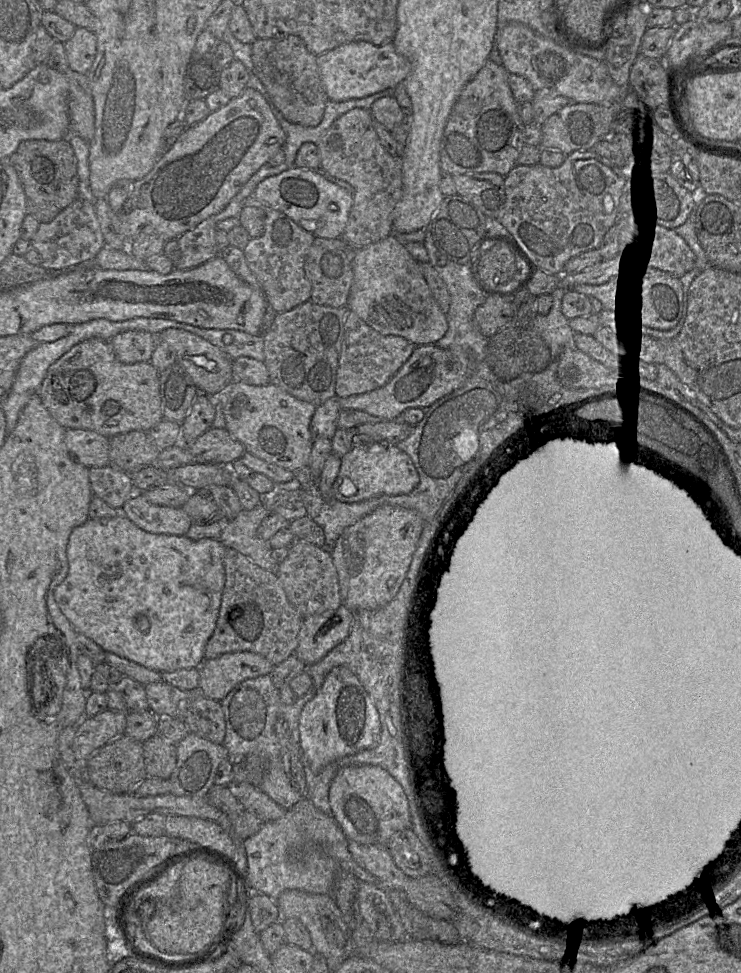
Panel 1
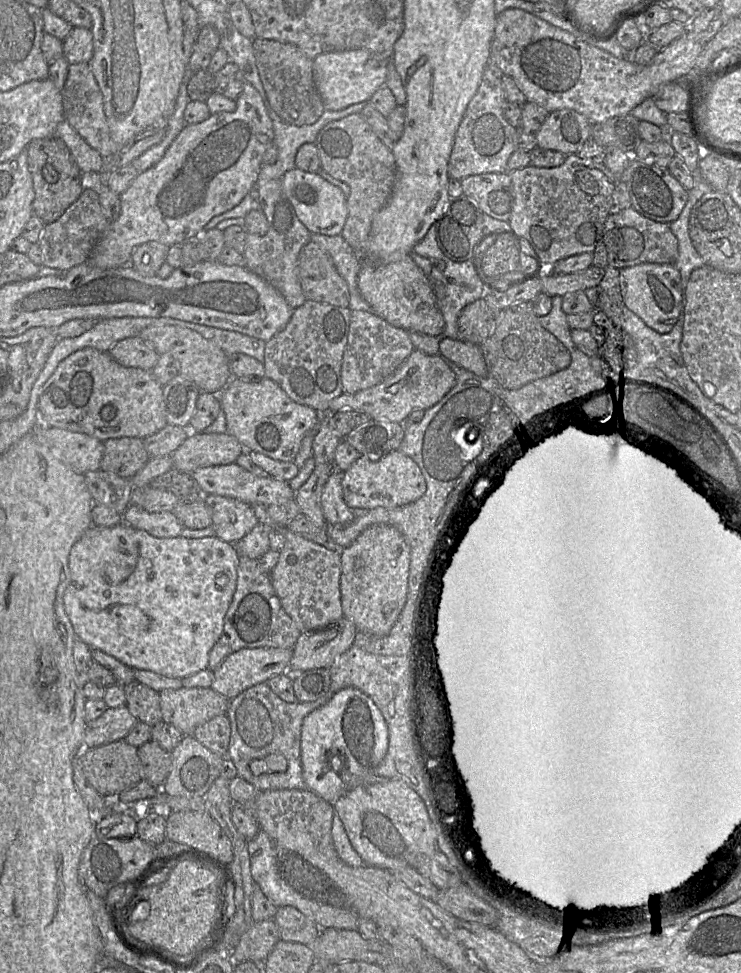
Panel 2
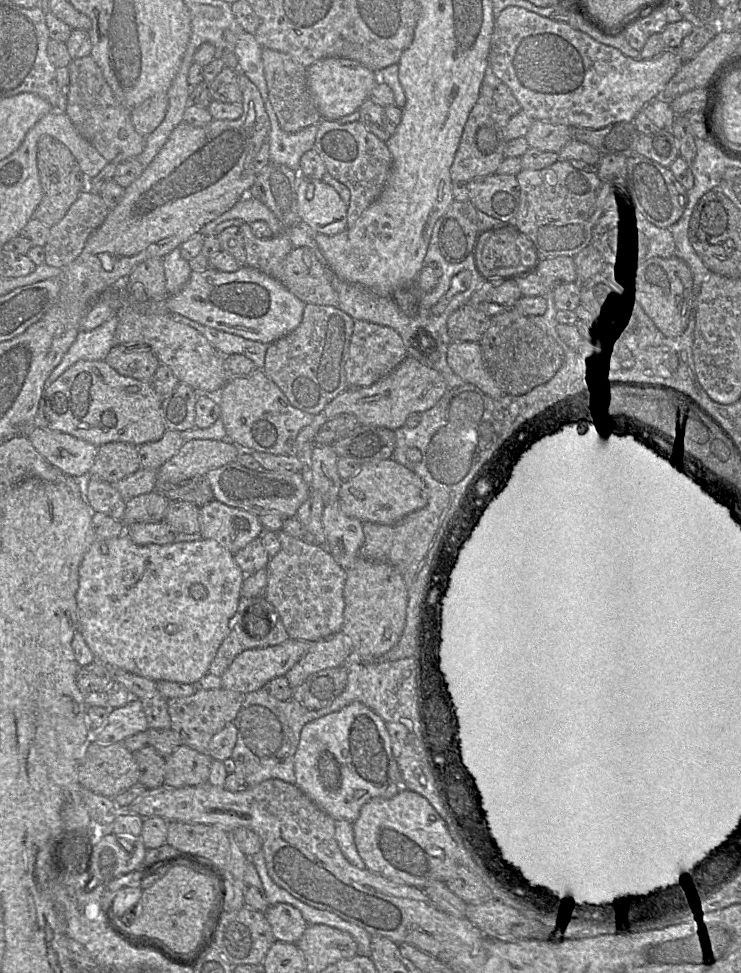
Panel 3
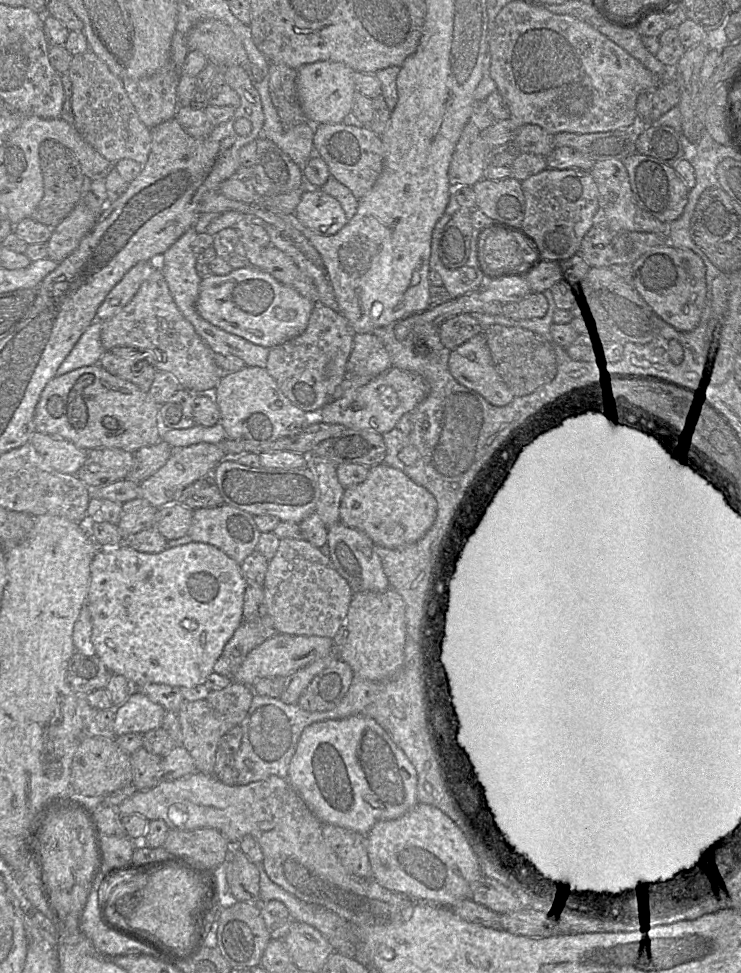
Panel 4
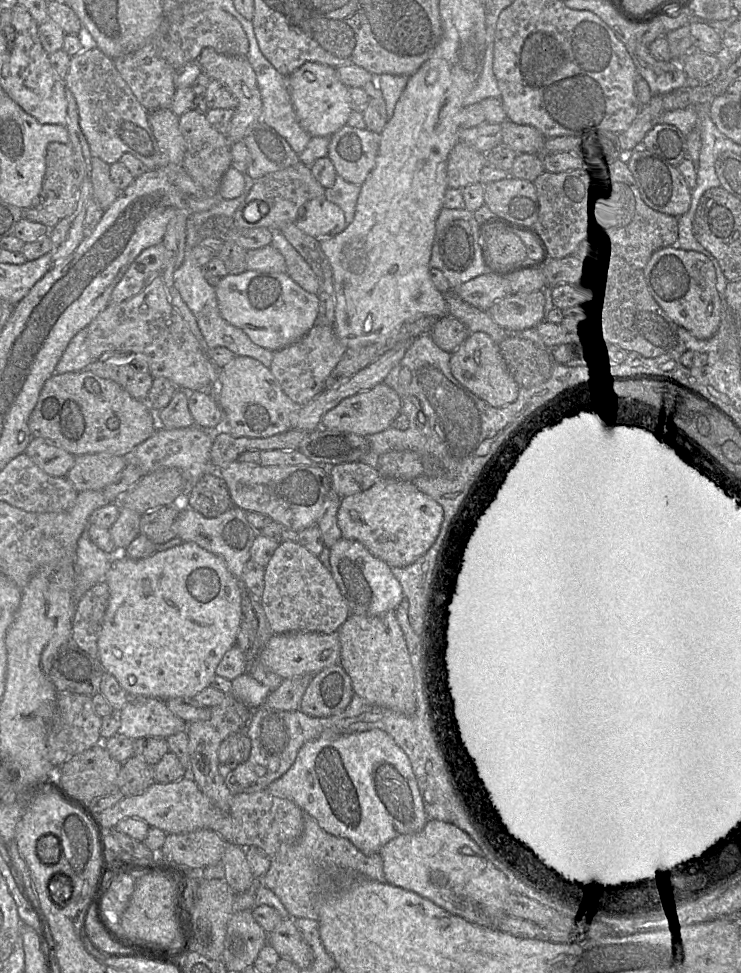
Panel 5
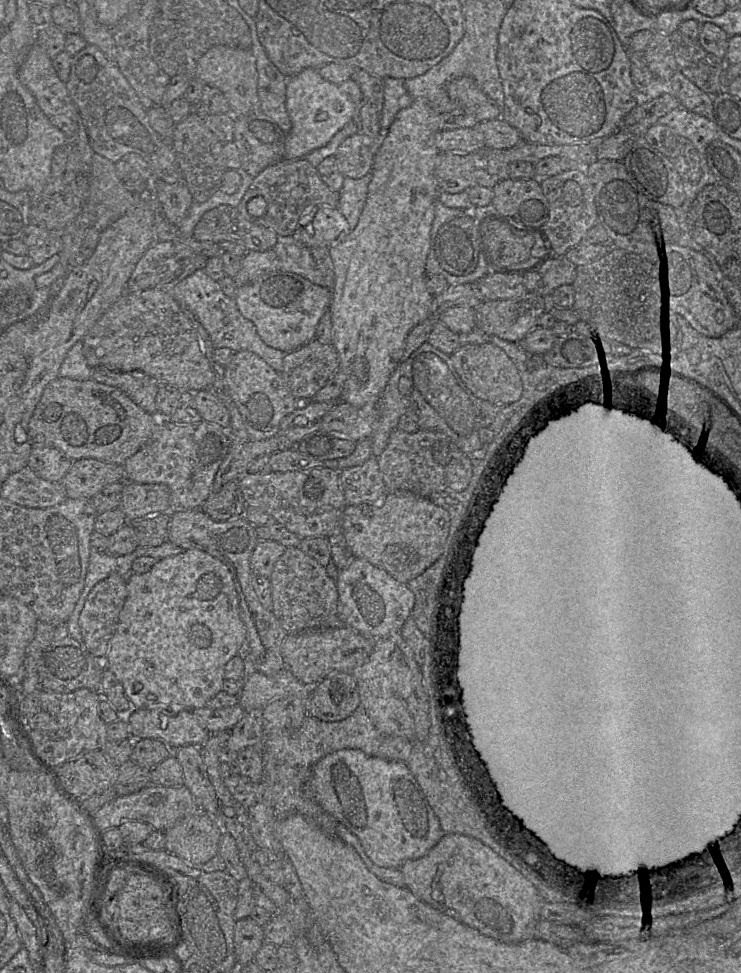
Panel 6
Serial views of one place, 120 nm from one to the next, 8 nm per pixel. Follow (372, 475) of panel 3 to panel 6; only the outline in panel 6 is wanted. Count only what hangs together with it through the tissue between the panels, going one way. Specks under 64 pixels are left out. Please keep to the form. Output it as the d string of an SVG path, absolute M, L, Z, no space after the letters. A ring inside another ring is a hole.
M390 492L379 503L347 505L341 531L352 555L385 570L406 584L422 574L443 553L449 535L449 513L429 498L411 492Z

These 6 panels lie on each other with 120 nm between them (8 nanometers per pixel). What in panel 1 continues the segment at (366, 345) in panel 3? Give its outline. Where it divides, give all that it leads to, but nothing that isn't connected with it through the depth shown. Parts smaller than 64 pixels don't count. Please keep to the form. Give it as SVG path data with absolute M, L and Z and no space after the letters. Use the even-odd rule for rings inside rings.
M348 310L336 374L335 395L345 398L385 385L412 354L416 346L400 336L381 335L356 313Z

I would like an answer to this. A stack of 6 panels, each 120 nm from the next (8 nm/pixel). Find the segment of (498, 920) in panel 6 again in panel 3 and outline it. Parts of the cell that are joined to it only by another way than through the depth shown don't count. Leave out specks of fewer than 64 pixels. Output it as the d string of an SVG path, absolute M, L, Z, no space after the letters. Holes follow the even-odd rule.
M401 789L391 798L366 802L352 823L354 841L366 869L386 879L423 889L432 882L446 882L459 866L457 844L445 821L418 793Z

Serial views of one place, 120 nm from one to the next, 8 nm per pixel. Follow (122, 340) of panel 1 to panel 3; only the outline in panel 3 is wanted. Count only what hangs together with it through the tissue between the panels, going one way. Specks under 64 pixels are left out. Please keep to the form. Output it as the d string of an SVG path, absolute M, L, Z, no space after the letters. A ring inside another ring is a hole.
M114 345L104 361L120 375L151 383L160 365L153 351L145 345Z

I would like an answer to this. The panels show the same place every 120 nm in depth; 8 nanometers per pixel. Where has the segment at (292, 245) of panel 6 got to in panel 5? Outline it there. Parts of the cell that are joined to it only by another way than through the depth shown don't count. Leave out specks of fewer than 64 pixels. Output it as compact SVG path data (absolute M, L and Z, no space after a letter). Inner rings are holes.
M270 230L272 234L271 246L276 248L285 258L287 274L300 287L312 294L318 294L319 282L310 265L287 241L280 230Z

